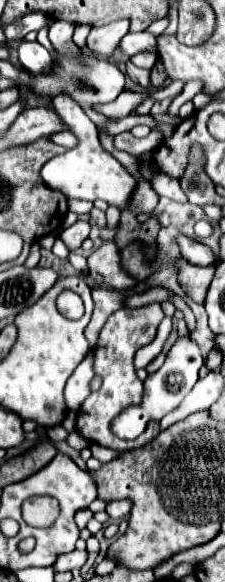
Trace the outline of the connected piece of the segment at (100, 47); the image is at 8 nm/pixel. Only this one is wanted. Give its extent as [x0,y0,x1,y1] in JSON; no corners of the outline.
[87,20,129,56]

